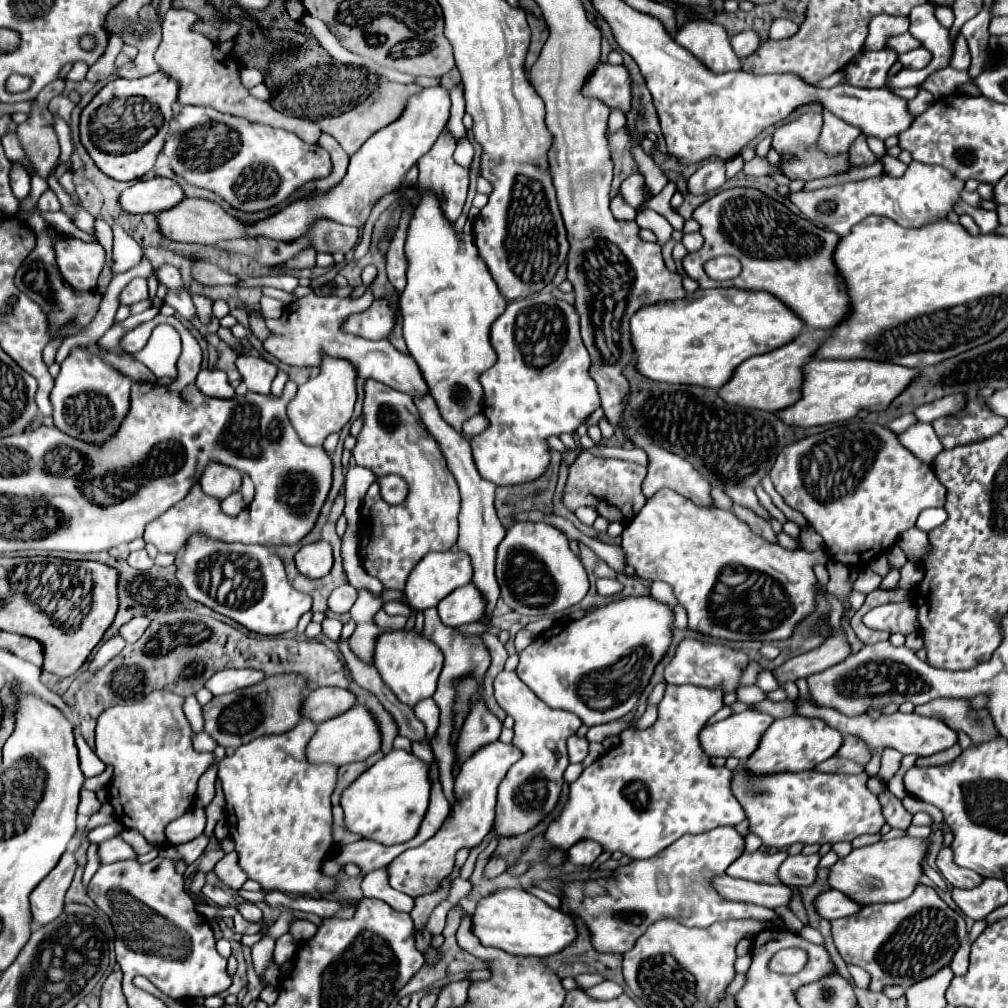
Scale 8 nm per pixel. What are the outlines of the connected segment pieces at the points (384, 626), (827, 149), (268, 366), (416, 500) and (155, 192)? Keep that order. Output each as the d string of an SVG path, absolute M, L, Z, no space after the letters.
M380 610L374 617L375 623L383 631L393 631L403 628L406 625L407 618L404 616L389 616L384 610Z
M823 108L823 116L825 116L825 124L817 138L815 148L827 156L847 154L851 144L861 136L861 130L845 124L841 118L833 116L831 112L825 112L825 108Z
M239 356L237 358L237 368L241 372L243 382L247 384L249 392L257 392L267 396L271 382L277 374L277 366L267 362L265 358L255 358L255 356Z
M367 380L365 382L365 404L363 404L363 414L365 414L365 424L363 430L357 436L357 444L353 448L353 458L357 466L369 468L377 476L385 474L399 474L407 486L409 494L405 502L401 504L387 504L381 498L379 492L379 482L373 482L371 488L367 490L367 496L363 500L363 506L359 510L359 556L363 562L363 568L381 580L381 584L387 590L401 590L405 588L405 578L413 570L413 566L429 552L448 551L458 539L459 531L459 506L461 506L461 496L457 482L453 474L449 472L445 464L445 456L433 440L433 436L427 432L425 424L421 422L421 416L417 412L417 406L413 398L409 398L403 392L397 392L377 380Z
M151 178L123 190L119 204L129 214L157 214L173 208L181 198L183 190L177 182L167 178Z

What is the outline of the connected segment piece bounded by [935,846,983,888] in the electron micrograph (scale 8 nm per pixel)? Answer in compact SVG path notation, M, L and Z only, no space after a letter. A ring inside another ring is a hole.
M943 846L939 850L935 864L937 864L939 872L943 874L943 878L955 888L975 888L983 880L983 876L979 876L977 872L957 866L951 858L951 848L947 848L947 846Z

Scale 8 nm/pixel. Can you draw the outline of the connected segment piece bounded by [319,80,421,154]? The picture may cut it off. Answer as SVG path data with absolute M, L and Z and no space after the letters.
M383 80L383 82L379 82L379 88L377 88L369 98L365 98L361 104L357 104L353 110L345 112L345 114L341 114L341 116L323 118L323 120L319 122L319 128L321 128L321 132L331 134L331 136L343 146L343 150L345 150L347 154L353 154L353 152L357 152L357 150L363 146L363 142L365 142L371 134L375 134L377 130L385 128L385 126L391 124L393 120L397 120L399 114L403 112L403 106L405 106L407 98L413 96L413 94L417 94L419 90L421 90L421 86L415 86L415 84L397 84L397 82L387 82L387 80Z

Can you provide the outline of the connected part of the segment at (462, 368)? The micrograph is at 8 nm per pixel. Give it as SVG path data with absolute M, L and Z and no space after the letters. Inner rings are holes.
M425 192L425 196L417 200L417 208L413 208L413 220L409 220L409 232L405 240L405 258L409 260L407 286L399 294L403 338L407 342L409 354L419 364L423 378L429 384L429 394L437 402L441 416L459 432L467 418L483 410L483 390L477 382L477 376L491 368L497 358L489 342L489 328L505 312L507 300L499 294L497 284L485 268L473 238L463 232L455 232L455 224L449 224L449 220L441 216L441 208L437 208L437 196L429 196L429 192Z

